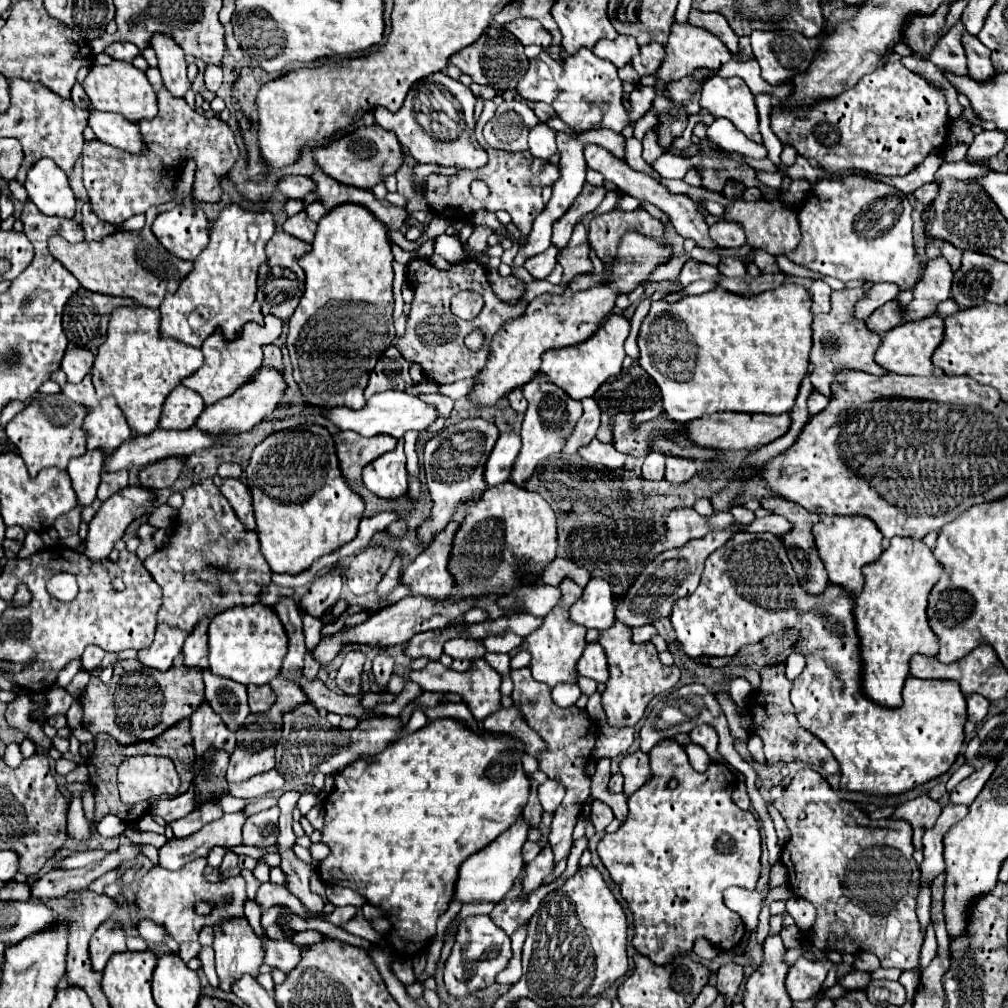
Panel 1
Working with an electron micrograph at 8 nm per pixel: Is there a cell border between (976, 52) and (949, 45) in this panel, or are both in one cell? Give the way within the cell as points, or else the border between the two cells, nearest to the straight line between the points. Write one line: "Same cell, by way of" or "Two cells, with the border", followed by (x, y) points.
Two cells, with the border (965, 31), (963, 32), (963, 35), (960, 35), (960, 41), (963, 45), (965, 56), (967, 57), (967, 66), (969, 69), (968, 75)

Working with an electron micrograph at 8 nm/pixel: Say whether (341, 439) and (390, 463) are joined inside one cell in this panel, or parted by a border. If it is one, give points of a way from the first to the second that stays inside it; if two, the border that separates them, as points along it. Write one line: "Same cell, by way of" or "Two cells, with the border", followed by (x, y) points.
Two cells, with the border (362, 481), (362, 471), (368, 465), (371, 465), (371, 462), (383, 457), (383, 454), (394, 450), (397, 447), (398, 441)

